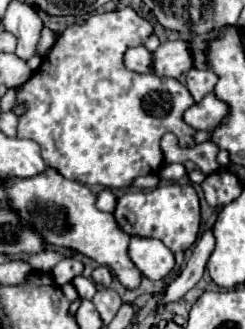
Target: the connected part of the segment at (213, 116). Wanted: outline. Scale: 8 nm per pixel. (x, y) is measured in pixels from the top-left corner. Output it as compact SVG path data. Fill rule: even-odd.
M208 94L200 104L194 104L190 106L190 110L186 110L184 122L194 130L212 132L216 126L220 126L226 114L228 114L228 106L220 102L214 94Z

